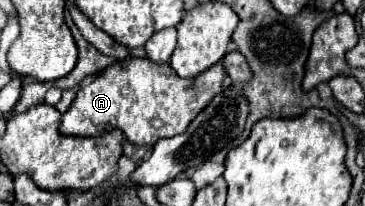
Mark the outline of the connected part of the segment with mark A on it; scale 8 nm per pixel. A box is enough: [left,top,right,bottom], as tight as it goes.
[60,58,226,146]

